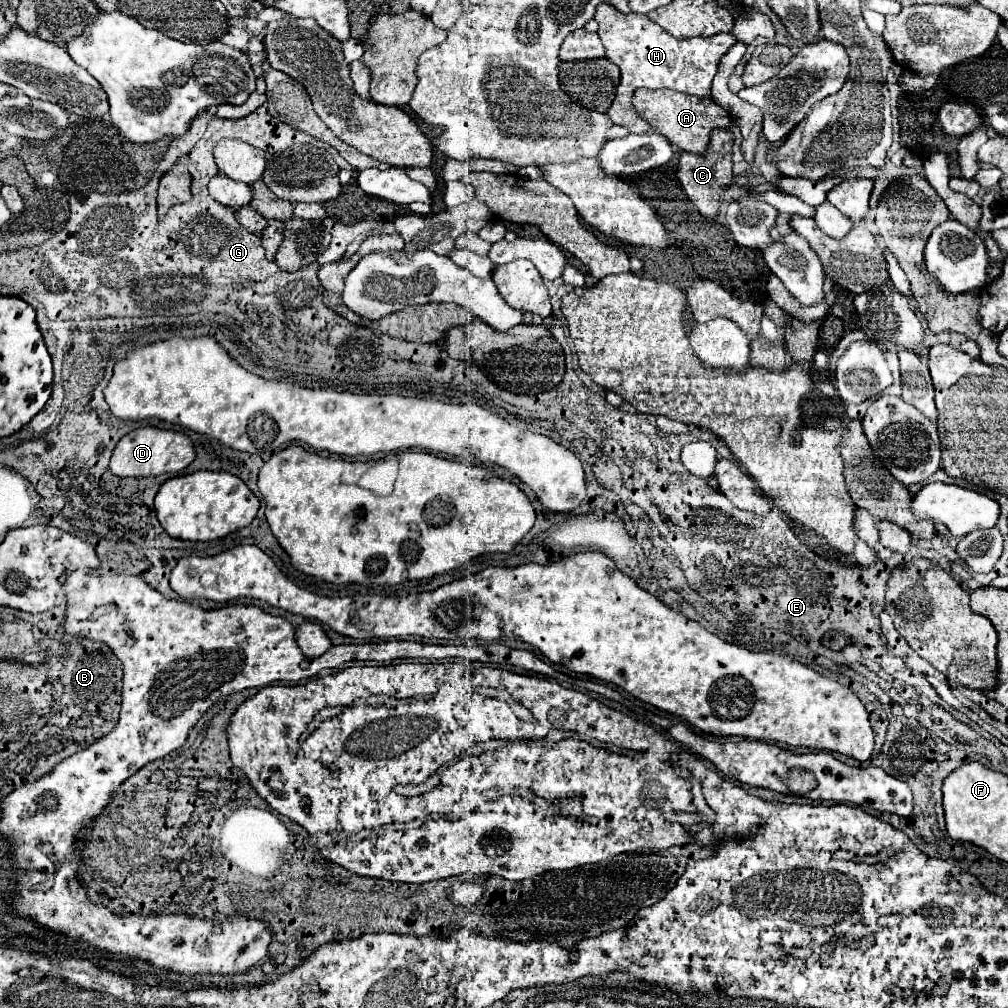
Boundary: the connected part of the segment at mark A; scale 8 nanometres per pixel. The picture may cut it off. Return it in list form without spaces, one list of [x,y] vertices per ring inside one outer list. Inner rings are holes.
[[[637,89],[633,93],[631,103],[633,103],[633,109],[637,111],[637,115],[643,117],[657,133],[665,135],[675,147],[689,151],[689,153],[697,153],[697,155],[705,153],[713,129],[721,129],[721,127],[727,129],[733,123],[731,115],[721,105],[717,105],[715,101],[677,93],[677,91]]]

